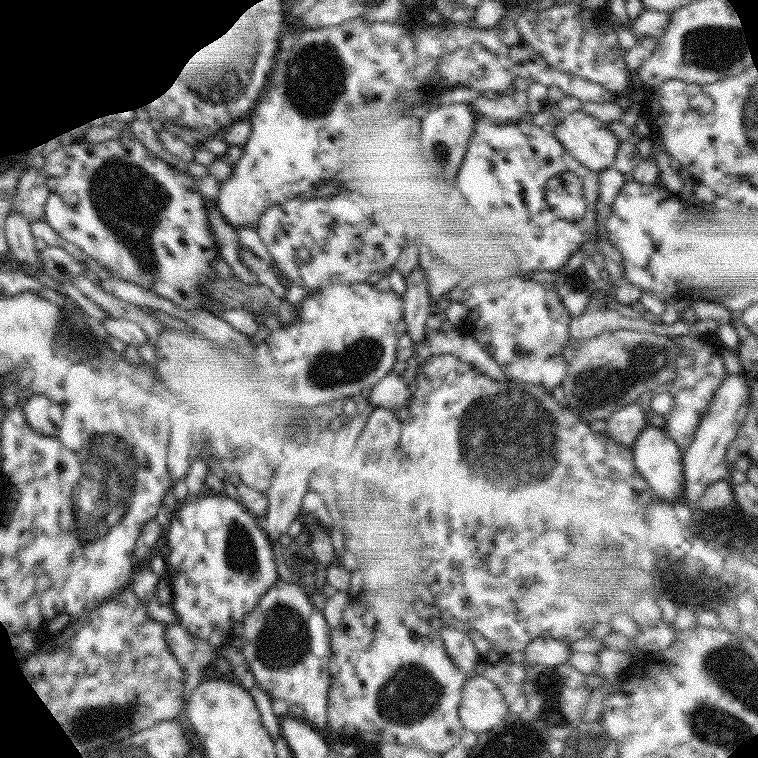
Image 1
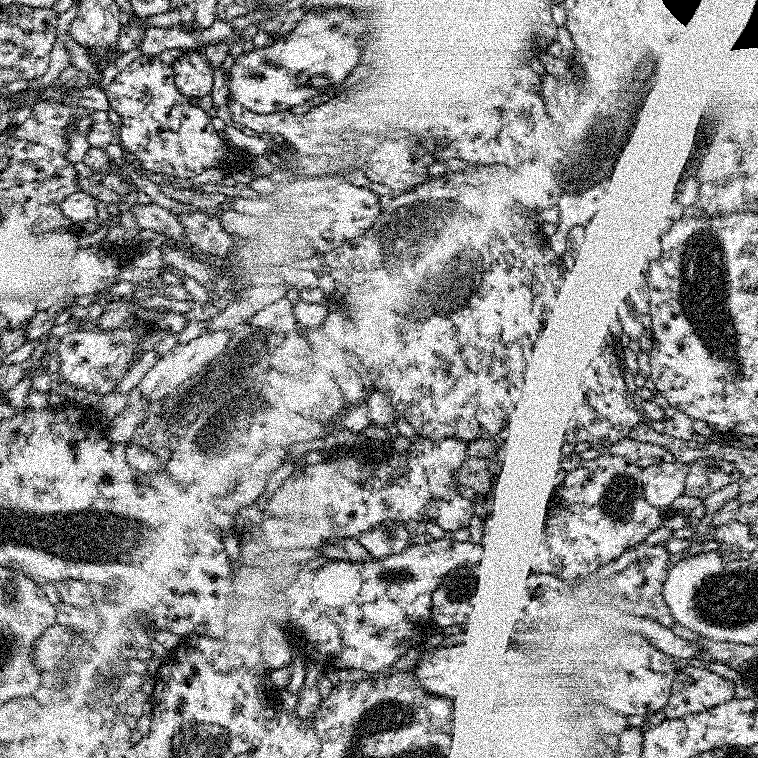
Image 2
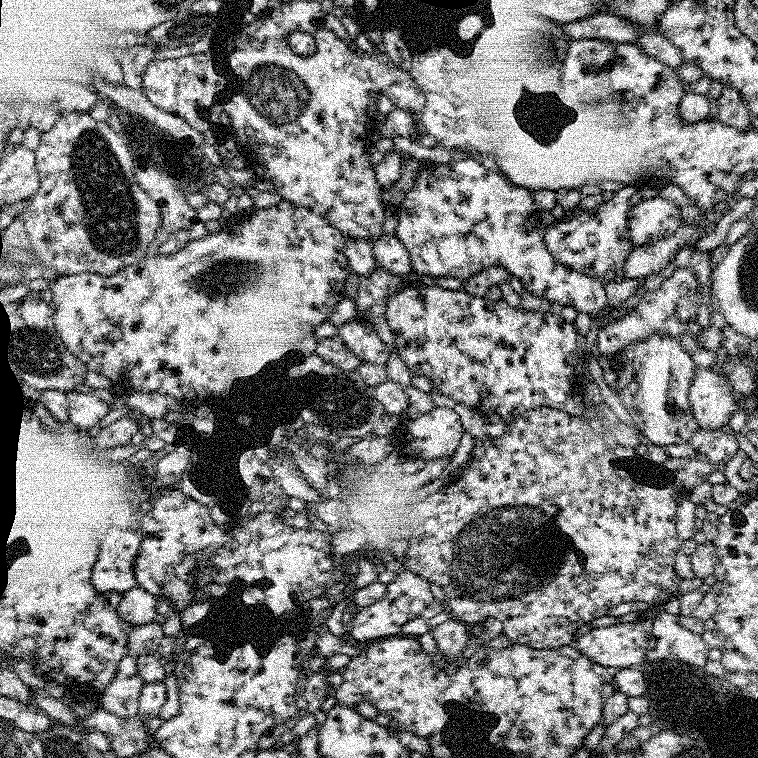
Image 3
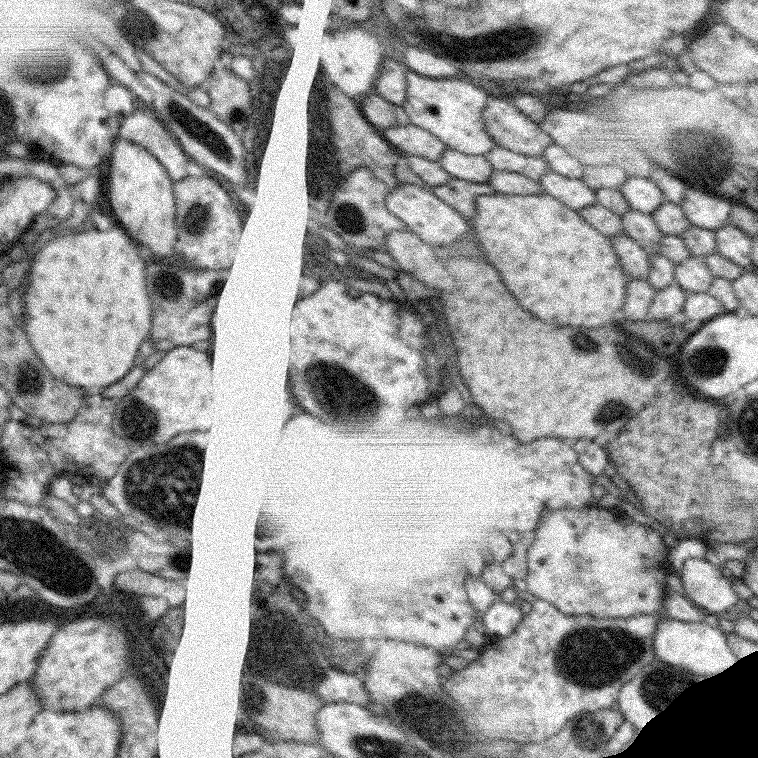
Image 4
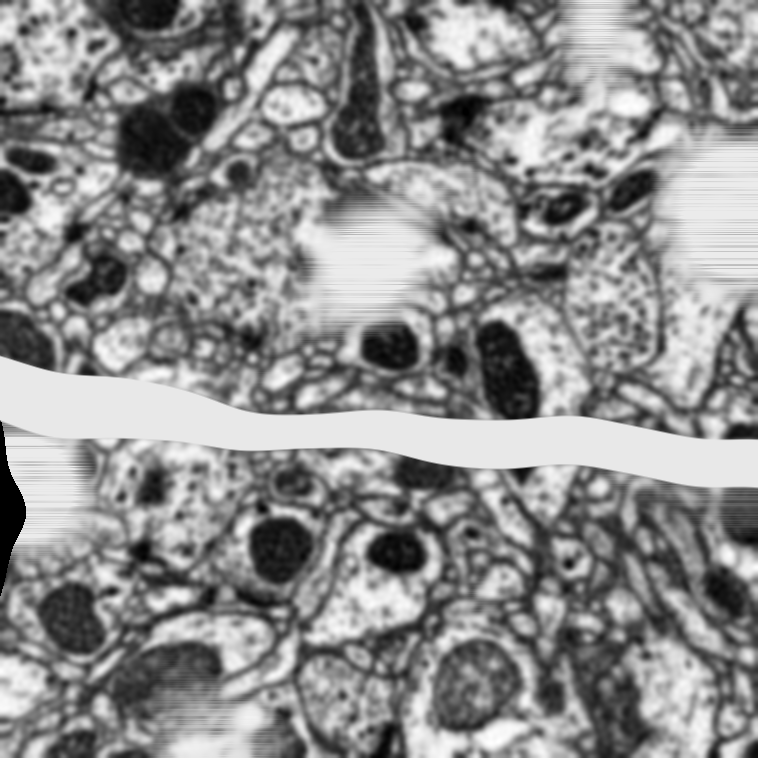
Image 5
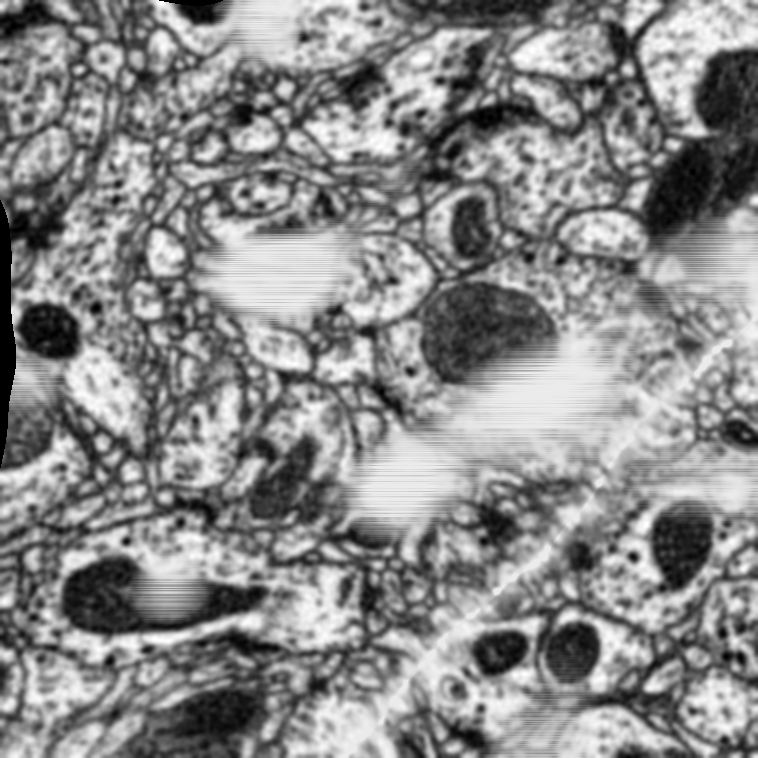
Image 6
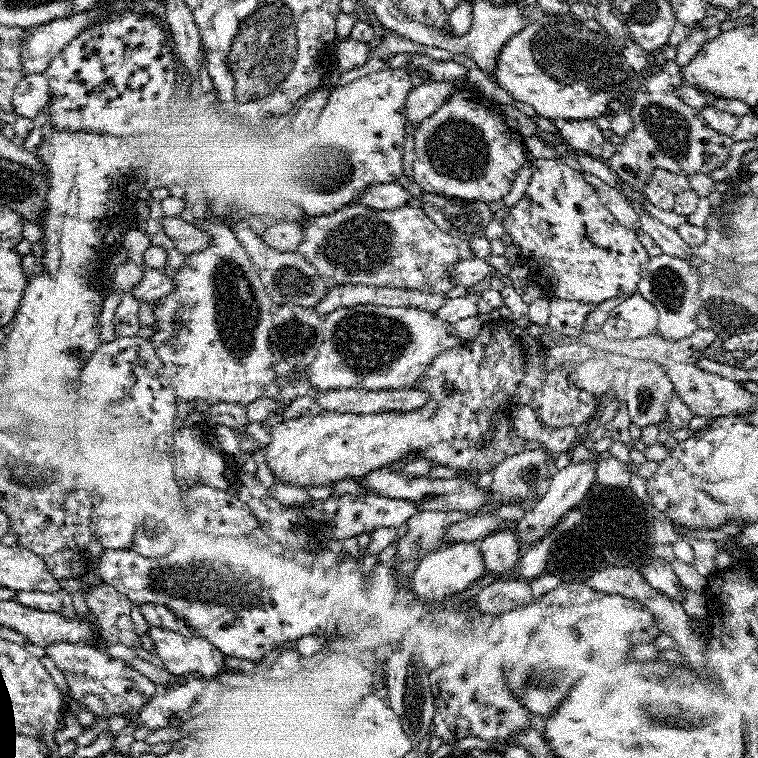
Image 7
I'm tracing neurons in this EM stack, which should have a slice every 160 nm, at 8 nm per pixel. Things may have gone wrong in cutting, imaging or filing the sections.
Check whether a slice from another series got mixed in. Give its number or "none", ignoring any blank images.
4

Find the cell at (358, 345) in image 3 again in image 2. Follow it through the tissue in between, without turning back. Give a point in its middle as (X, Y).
(246, 490)

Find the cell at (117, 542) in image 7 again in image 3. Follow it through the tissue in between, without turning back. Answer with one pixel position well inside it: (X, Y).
(136, 607)

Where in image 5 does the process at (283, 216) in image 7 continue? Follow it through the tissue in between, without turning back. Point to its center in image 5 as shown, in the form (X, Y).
(473, 533)

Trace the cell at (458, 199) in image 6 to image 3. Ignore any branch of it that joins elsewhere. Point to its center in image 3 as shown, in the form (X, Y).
(452, 635)

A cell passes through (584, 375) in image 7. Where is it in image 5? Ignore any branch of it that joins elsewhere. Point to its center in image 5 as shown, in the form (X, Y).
(151, 276)

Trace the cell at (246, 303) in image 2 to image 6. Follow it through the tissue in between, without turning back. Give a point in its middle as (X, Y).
(353, 360)

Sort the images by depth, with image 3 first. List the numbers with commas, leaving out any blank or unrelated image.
3, 2, 6, 1, 5, 7

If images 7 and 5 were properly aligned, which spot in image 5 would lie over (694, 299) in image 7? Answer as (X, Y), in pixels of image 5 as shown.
(61, 365)

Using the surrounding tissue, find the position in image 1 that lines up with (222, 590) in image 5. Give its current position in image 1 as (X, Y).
(283, 705)

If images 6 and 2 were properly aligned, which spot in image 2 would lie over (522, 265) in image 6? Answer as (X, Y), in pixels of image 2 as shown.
(473, 187)

